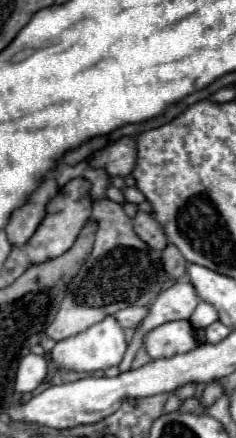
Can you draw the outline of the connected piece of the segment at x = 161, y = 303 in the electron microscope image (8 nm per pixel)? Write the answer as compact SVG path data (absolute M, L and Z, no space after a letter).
M178 281L172 287L164 289L160 297L152 303L150 315L140 323L140 327L128 343L127 350L140 349L144 335L162 323L176 321L176 319L190 319L198 303L200 297L190 281Z

